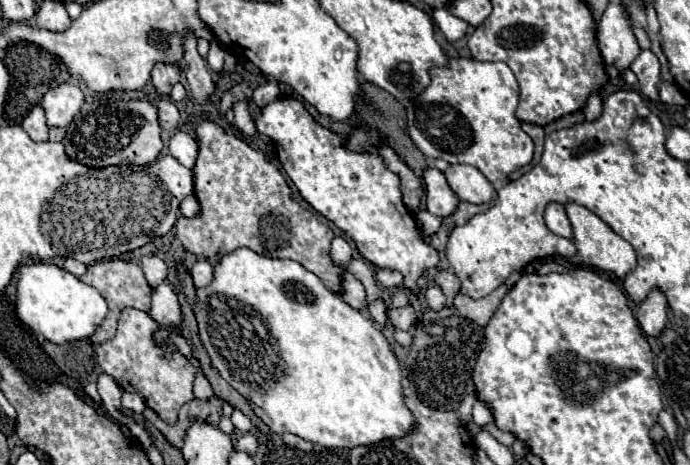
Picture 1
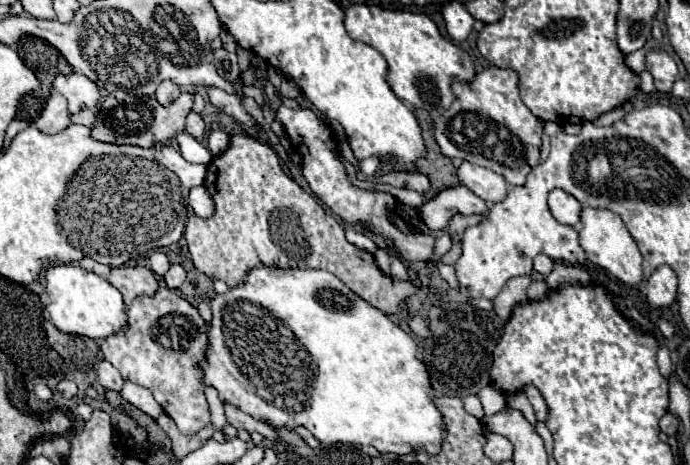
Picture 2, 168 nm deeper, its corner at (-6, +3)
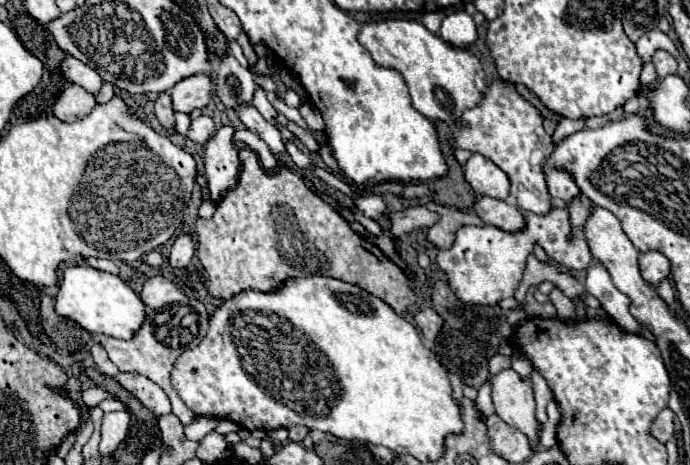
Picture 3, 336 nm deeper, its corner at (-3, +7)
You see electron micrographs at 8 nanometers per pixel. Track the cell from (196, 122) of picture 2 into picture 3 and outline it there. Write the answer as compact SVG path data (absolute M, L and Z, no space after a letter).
M200 115L198 119L194 119L194 121L192 121L192 125L190 125L190 129L188 129L186 137L188 137L188 139L192 139L194 143L204 145L204 143L214 135L214 131L216 131L216 127L214 127L212 117Z

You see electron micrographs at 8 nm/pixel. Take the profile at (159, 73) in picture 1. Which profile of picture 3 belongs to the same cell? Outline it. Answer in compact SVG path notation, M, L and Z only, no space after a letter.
M160 93L156 99L156 117L158 121L172 133L174 131L174 109L172 109L172 99L168 93Z

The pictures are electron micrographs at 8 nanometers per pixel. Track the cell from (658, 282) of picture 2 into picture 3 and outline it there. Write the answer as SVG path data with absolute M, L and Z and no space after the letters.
M646 251L646 253L640 253L640 271L642 271L642 277L652 283L652 285L658 285L662 279L668 277L670 273L670 261L660 253L660 251Z

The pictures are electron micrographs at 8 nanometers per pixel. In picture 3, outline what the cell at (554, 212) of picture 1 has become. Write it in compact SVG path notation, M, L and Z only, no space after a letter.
M550 169L546 173L546 183L550 195L564 203L568 203L572 197L580 193L578 185L574 185L574 179L570 177L570 173L566 173L566 169Z

